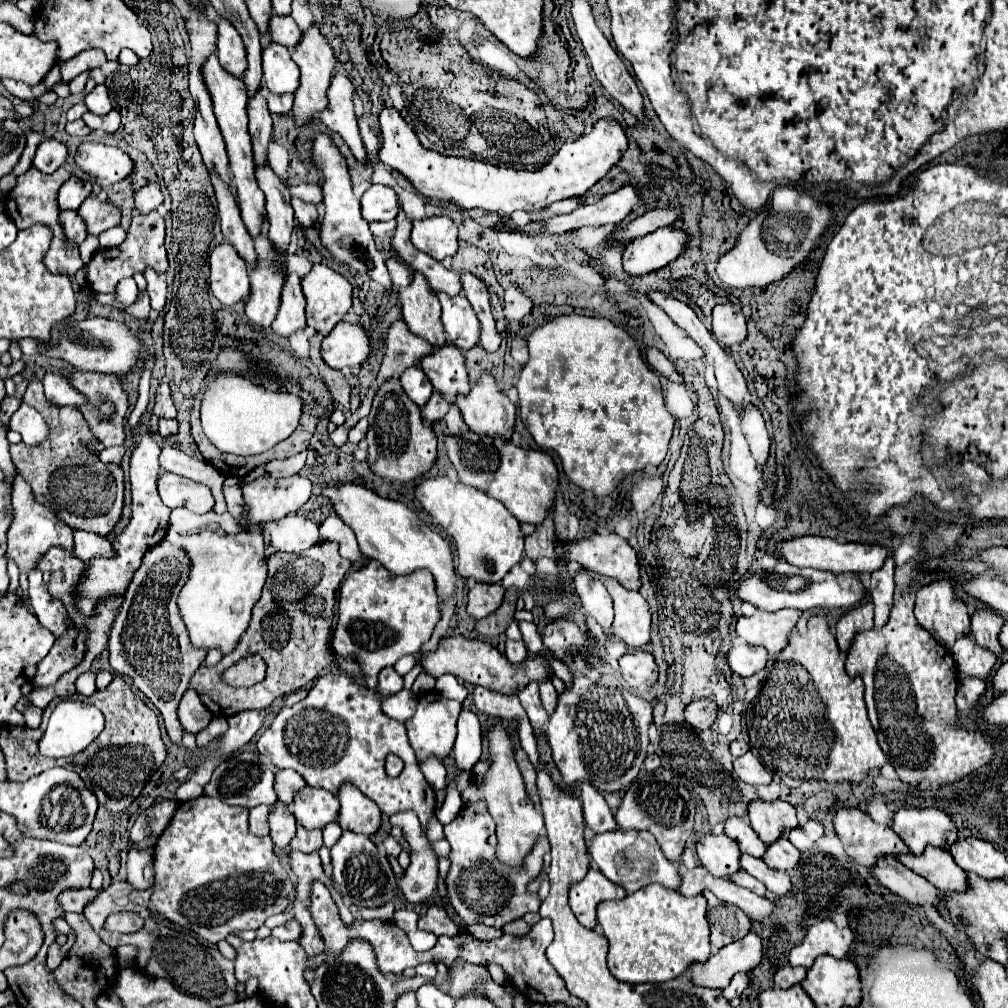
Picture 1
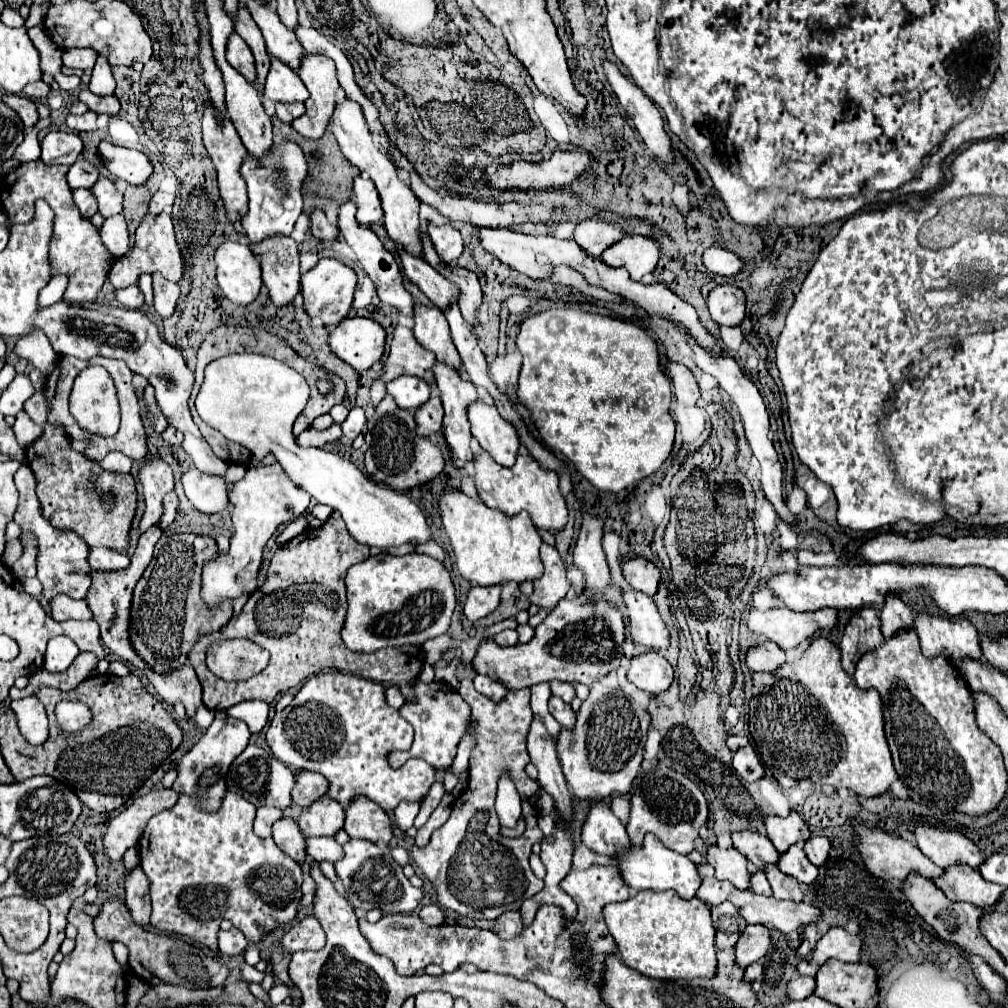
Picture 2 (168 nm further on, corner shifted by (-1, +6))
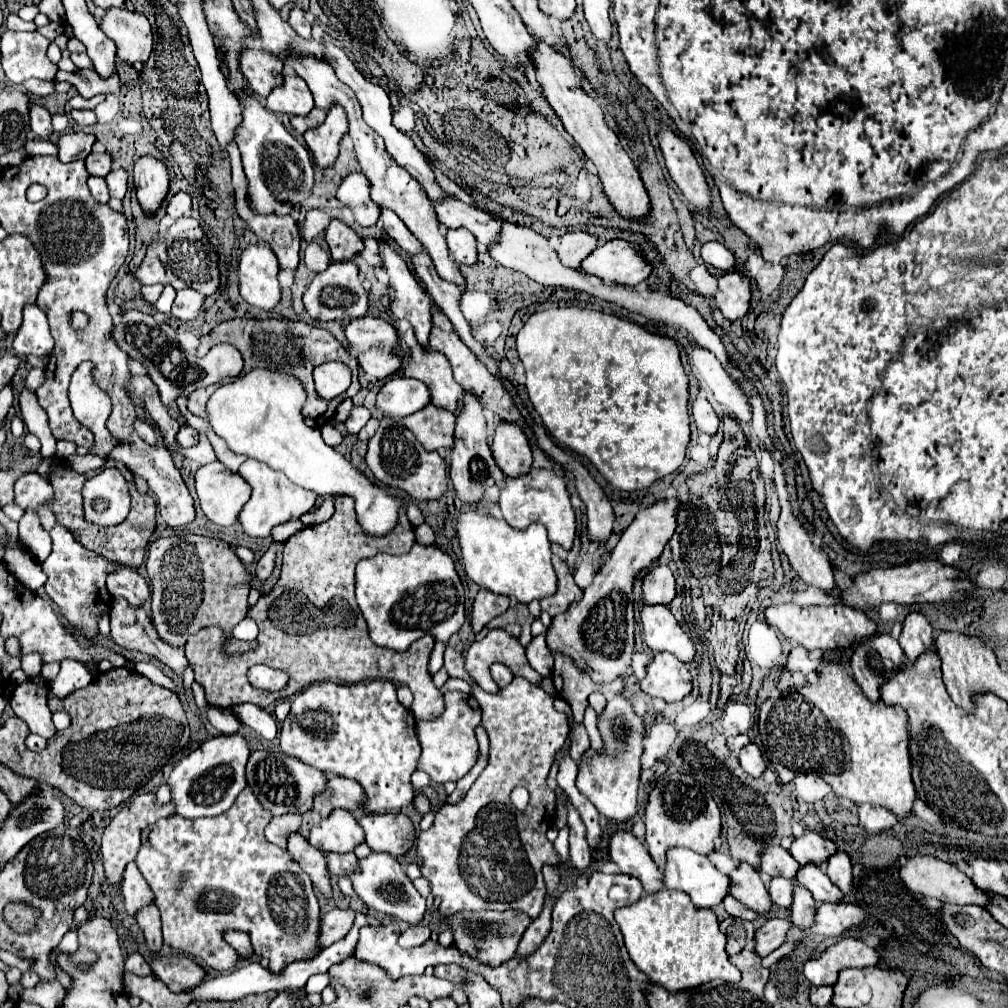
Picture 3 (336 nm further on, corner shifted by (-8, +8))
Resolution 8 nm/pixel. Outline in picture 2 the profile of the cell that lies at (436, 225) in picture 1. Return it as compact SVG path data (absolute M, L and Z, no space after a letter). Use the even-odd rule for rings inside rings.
M430 224L428 226L428 236L434 242L436 252L440 254L440 258L446 264L452 264L460 258L460 254L462 254L462 236L452 224L442 224L442 226Z

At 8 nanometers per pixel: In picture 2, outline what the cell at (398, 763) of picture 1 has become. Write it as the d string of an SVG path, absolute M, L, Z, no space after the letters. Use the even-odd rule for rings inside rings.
M420 680L414 682L416 702L406 702L400 708L400 714L412 724L414 728L414 740L408 751L394 751L388 756L389 764L398 769L409 758L422 758L436 770L448 770L454 762L456 748L468 728L470 722L470 704L464 702L464 698L452 690L448 684L424 684Z

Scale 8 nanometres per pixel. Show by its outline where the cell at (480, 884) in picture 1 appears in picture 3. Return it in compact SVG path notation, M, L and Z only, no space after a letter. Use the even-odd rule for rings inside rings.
M515 676L507 688L495 694L485 692L479 684L469 684L465 680L455 680L455 678L449 678L443 684L441 692L447 690L461 690L477 698L483 710L481 726L489 736L491 754L485 770L473 782L463 800L457 804L445 804L435 814L435 824L427 832L419 834L417 854L421 858L421 874L431 882L433 896L441 898L439 912L443 916L453 916L457 912L481 912L481 910L497 910L497 912L519 910L527 912L531 918L537 918L545 898L545 882L541 868L545 864L555 862L553 842L547 840L545 832L555 821L556 795L554 791L547 790L545 780L553 764L555 752L567 740L569 734L567 718L565 714L553 708L553 698L545 694L541 686L535 686L521 676ZM515 786L523 786L531 794L525 812L517 812L517 808L513 808L509 800L509 794Z

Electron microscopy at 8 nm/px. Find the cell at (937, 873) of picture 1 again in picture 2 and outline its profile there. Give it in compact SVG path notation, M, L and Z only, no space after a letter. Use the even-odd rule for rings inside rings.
M952 866L946 874L936 882L944 894L954 902L970 902L982 910L998 904L1006 886L998 886L994 882L986 882L980 872L970 870L966 866Z

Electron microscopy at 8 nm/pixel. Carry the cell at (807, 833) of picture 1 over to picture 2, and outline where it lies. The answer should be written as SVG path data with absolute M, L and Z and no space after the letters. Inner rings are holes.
M812 836L806 844L804 844L804 852L808 856L808 860L814 864L814 866L824 866L826 860L828 860L828 854L830 854L830 840L826 836Z

